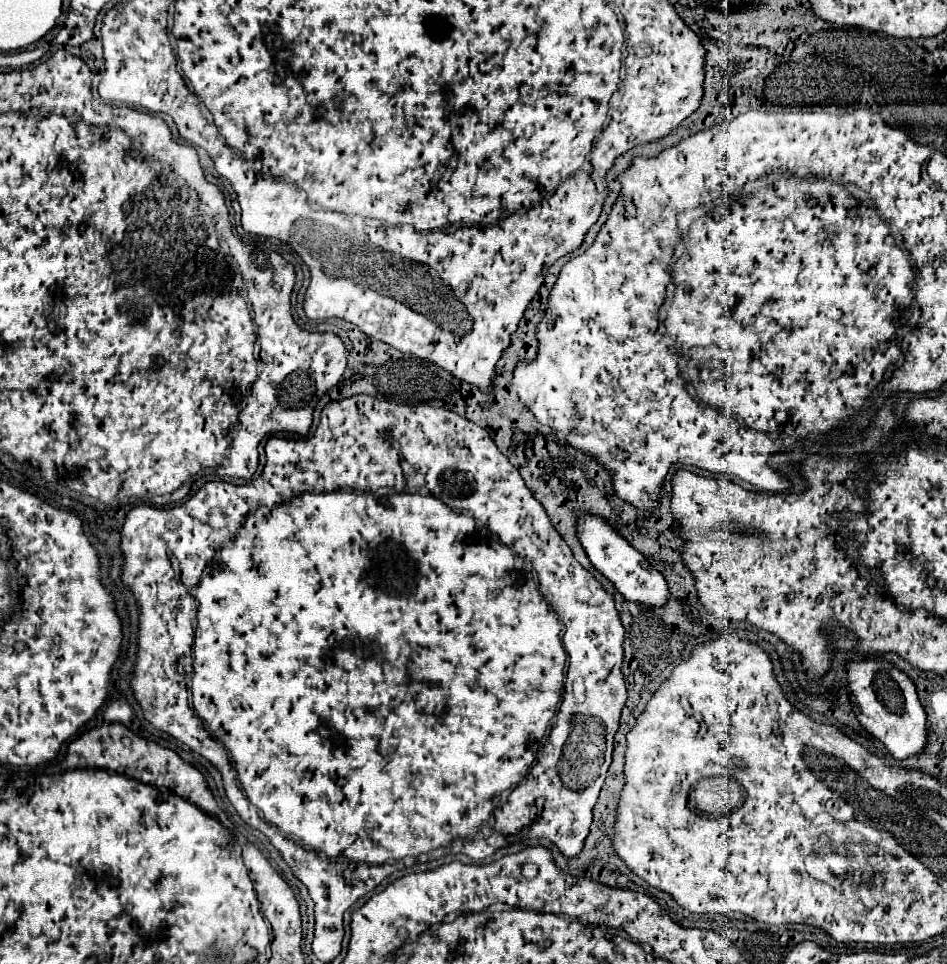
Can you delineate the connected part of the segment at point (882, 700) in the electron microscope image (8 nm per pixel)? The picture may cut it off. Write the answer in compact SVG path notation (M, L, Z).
M881 658L851 662L847 666L849 688L853 710L861 722L861 726L881 740L885 748L893 754L893 758L907 760L911 756L919 756L929 742L927 736L927 716L917 698L915 684L907 674L897 670L895 666L883 662Z

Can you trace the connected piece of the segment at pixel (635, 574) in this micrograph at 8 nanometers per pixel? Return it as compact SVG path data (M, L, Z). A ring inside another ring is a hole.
M579 512L579 524L577 524L577 534L579 540L591 560L591 564L615 586L615 590L629 602L635 604L645 604L645 606L657 606L663 608L667 606L671 594L669 594L669 586L665 576L655 570L637 550L633 550L633 546L621 538L603 518L599 516L591 516L585 512Z

